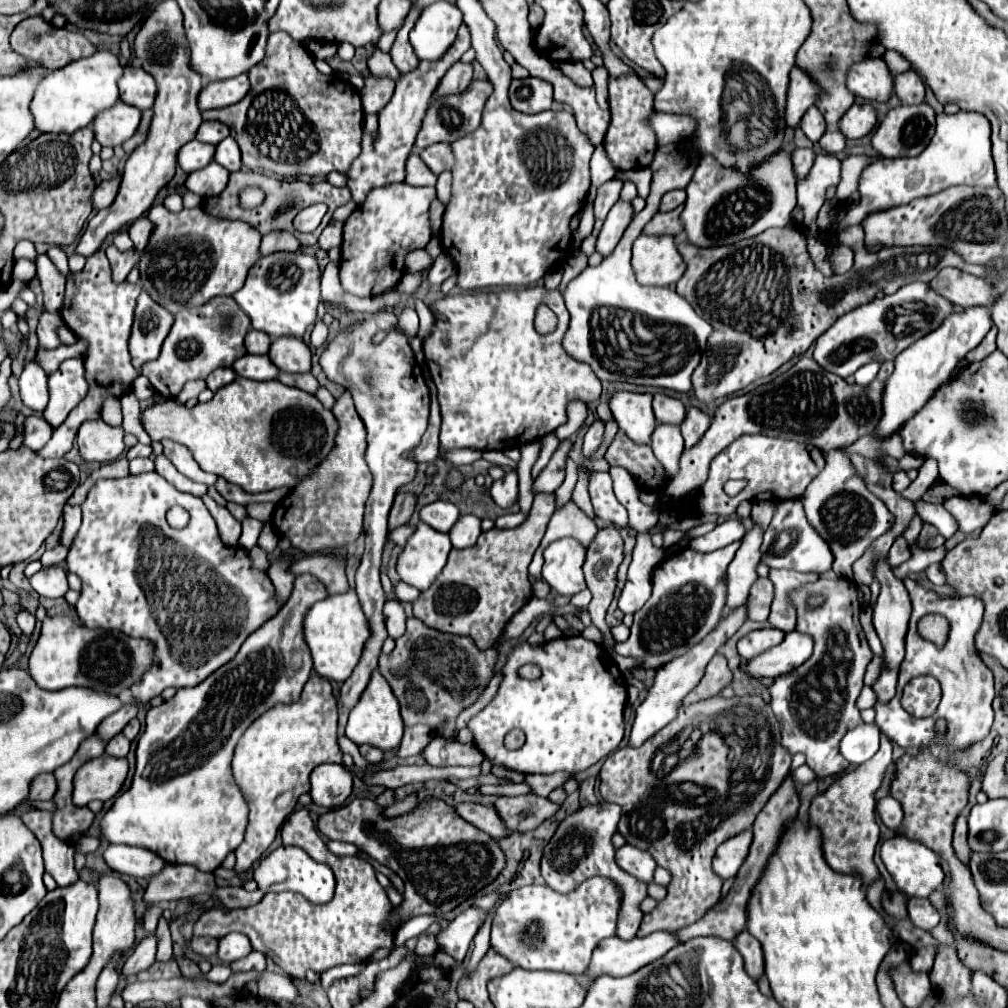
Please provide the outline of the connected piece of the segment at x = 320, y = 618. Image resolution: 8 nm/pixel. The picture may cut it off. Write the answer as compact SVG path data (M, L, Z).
M351 589L343 595L331 595L323 601L317 601L305 615L303 637L311 651L313 669L329 681L345 681L357 665L363 643L369 637L367 619L363 619L357 593Z

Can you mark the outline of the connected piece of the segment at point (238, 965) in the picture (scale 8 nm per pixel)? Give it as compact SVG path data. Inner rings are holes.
M251 951L247 957L235 961L231 965L231 969L237 973L237 971L263 971L265 969L265 955L259 953L259 951Z

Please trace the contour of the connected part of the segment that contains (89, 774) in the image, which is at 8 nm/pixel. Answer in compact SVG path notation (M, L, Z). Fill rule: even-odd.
M101 755L81 765L75 773L73 803L85 807L89 801L113 799L127 777L127 759Z

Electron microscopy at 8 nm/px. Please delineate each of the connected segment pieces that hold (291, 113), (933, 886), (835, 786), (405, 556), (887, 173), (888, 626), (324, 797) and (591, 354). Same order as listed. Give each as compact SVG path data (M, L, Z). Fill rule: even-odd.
M277 31L269 35L267 53L257 67L249 69L251 89L241 103L233 107L203 111L203 119L217 119L231 129L231 137L237 141L243 157L243 165L249 169L267 169L287 177L325 177L331 171L347 173L353 159L361 153L361 135L363 135L363 109L357 89L335 75L321 75L313 63L311 53L297 43L289 33Z
M895 835L893 839L883 841L881 859L883 859L887 871L891 873L895 885L909 897L929 897L933 891L937 891L943 885L945 873L941 869L941 859L933 849L925 847L923 843L911 841L903 835Z
M881 735L879 751L867 763L851 771L845 771L841 777L837 777L823 793L811 799L811 807L809 807L809 825L821 831L821 839L823 839L821 849L829 867L837 873L853 873L853 871L861 873L865 885L879 875L873 863L875 845L879 841L875 793L881 787L887 769L893 765L891 753L893 753L891 741L885 735Z
M419 523L417 531L399 555L397 573L405 583L417 587L419 591L427 591L443 571L451 549L447 533L439 533L429 525Z
M959 111L955 115L937 115L935 135L921 155L901 159L877 159L863 169L857 187L861 193L859 221L863 221L869 213L907 205L917 197L935 195L953 185L993 187L995 167L991 157L989 133L989 121L981 113Z
M881 559L875 563L875 579L881 585L881 593L877 597L877 603L873 607L873 625L875 631L881 639L883 645L883 657L881 657L881 673L877 677L877 681L873 683L873 691L877 695L879 703L887 703L889 699L893 699L895 695L895 685L897 685L897 675L899 675L899 665L903 661L905 655L905 633L907 633L907 623L909 623L909 615L911 615L911 601L907 595L907 589L903 585L903 581L899 581L887 559Z
M337 763L317 765L311 773L311 799L321 807L339 807L351 795L353 775Z
M675 145L657 149L651 163L653 181L645 209L633 217L615 251L597 267L581 271L563 295L567 311L571 313L563 349L573 359L591 365L601 381L653 385L671 391L691 389L691 373L701 361L713 327L671 287L639 285L631 267L631 245L643 231L643 225L655 215L661 197L667 191L687 187L697 163L699 159L695 155L679 153ZM611 337L615 337L615 341L611 341Z

